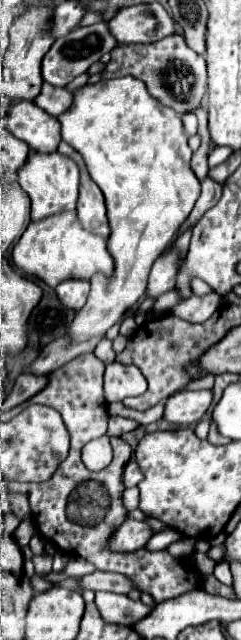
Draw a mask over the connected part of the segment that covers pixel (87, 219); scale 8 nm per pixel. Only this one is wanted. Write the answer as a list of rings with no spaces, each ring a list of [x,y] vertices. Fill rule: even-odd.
[[[63,140],[57,150],[61,154],[73,158],[81,170],[81,186],[79,186],[79,200],[77,200],[81,226],[89,232],[93,232],[93,228],[95,228],[97,236],[107,238],[109,236],[109,222],[107,222],[107,214],[105,214],[105,200],[103,200],[103,194],[97,188],[97,184],[91,180],[85,164],[83,164],[83,158],[79,156],[79,152],[75,152],[75,148],[71,148]]]

